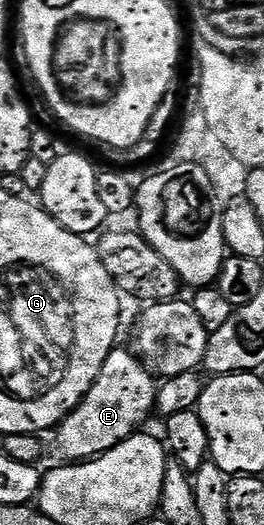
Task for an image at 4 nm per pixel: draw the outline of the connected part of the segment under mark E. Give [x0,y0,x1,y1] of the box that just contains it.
[55,348,157,463]

